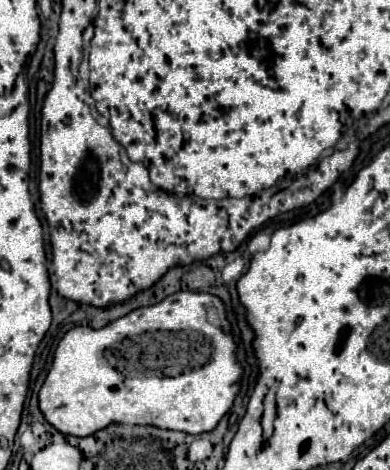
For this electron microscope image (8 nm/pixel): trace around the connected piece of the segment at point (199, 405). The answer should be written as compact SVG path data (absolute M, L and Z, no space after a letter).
M176 292L160 304L138 308L100 330L76 326L60 340L52 368L40 390L40 410L62 434L90 436L112 422L154 424L188 434L212 432L232 408L240 392L242 366L236 360L236 342L226 318L224 302L214 294Z

